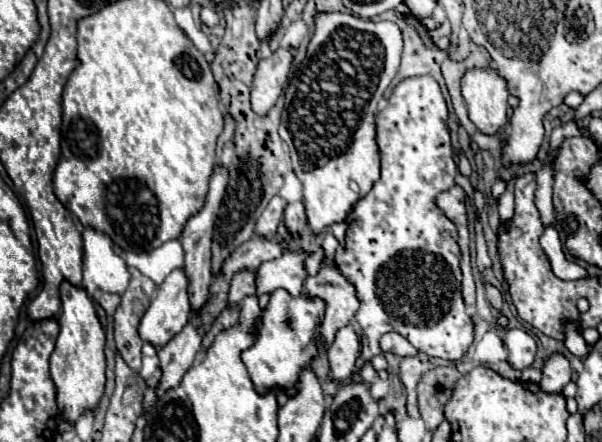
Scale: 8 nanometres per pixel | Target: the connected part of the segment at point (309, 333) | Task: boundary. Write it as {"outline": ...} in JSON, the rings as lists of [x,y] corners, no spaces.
{"outline":[[[276,290],[270,296],[268,308],[262,312],[262,326],[252,348],[242,352],[242,362],[246,364],[252,382],[260,394],[266,394],[270,386],[278,386],[288,394],[294,394],[294,384],[304,366],[316,354],[316,338],[320,320],[324,314],[324,302],[318,298],[290,298],[286,290]]]}

